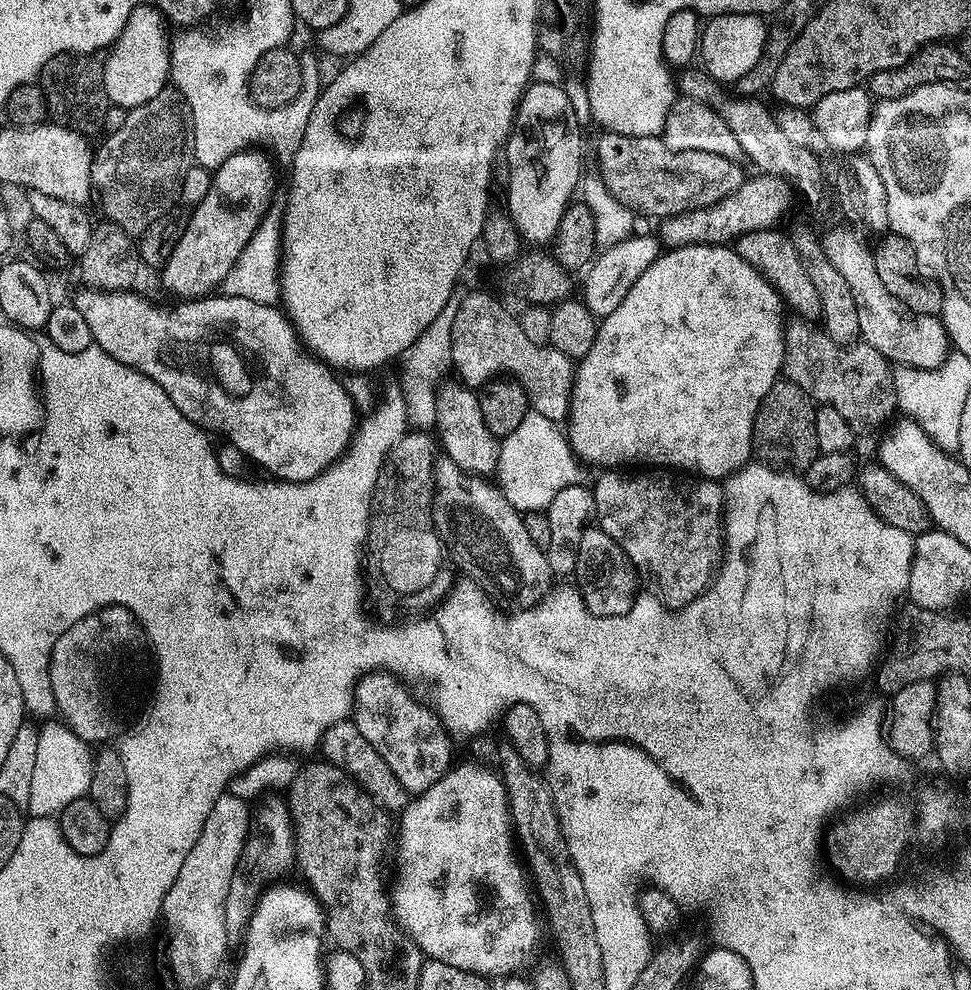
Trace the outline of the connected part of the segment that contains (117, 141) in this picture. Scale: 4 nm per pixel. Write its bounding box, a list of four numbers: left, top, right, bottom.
[90,90,190,238]

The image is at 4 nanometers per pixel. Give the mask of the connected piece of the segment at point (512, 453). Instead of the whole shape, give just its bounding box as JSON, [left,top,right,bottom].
[496,410,581,513]

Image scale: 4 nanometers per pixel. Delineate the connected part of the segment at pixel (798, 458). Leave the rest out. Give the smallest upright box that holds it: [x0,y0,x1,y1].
[752,378,820,474]

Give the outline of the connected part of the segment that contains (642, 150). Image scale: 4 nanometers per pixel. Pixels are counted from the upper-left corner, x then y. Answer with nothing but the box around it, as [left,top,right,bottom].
[596,131,746,218]

